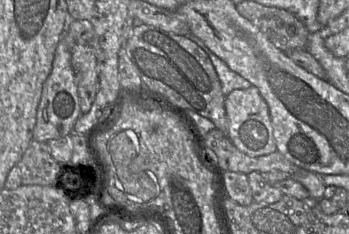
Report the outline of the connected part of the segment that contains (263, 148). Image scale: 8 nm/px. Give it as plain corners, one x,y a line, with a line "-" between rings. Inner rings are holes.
255,86
235,89
225,98
228,119
228,138
243,153
249,156
263,156
277,151
269,107

